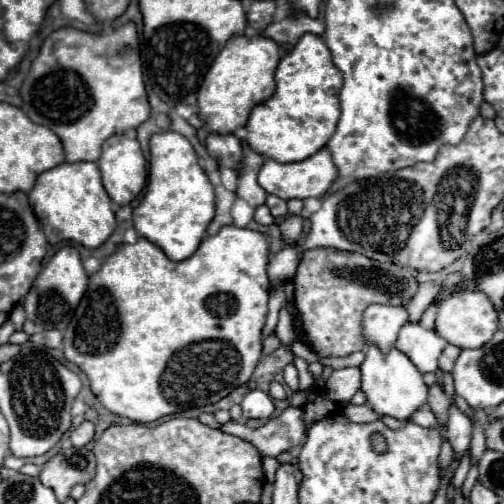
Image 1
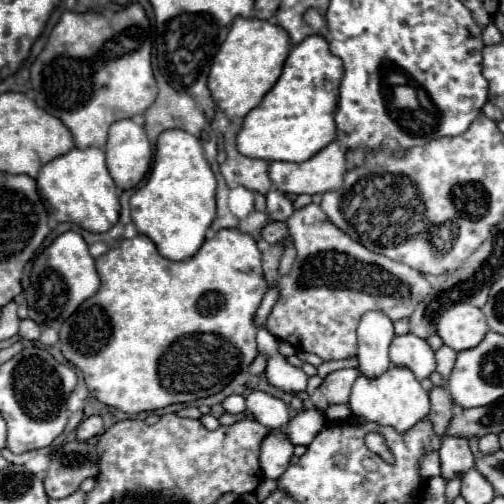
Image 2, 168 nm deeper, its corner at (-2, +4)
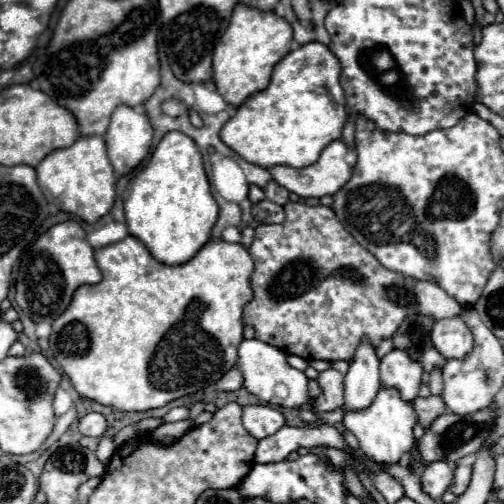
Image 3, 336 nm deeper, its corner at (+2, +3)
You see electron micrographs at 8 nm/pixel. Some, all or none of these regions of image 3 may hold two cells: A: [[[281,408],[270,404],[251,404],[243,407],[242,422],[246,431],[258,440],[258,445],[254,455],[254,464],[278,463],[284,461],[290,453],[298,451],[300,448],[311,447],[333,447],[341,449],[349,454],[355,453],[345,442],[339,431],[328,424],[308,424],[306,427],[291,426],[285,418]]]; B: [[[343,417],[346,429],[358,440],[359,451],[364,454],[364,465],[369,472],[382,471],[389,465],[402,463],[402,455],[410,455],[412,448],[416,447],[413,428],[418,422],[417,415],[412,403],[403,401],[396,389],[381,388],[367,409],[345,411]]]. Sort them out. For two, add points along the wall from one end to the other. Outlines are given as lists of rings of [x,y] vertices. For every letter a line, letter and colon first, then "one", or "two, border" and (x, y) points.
A: two, border (288, 422), (271, 434), (258, 440)
B: one

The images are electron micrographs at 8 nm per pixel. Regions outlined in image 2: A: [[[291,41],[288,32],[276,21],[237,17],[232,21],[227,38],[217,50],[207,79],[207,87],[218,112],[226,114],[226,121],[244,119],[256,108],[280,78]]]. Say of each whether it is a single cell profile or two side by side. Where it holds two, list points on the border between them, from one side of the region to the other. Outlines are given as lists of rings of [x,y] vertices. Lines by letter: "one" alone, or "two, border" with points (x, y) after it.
A: one

